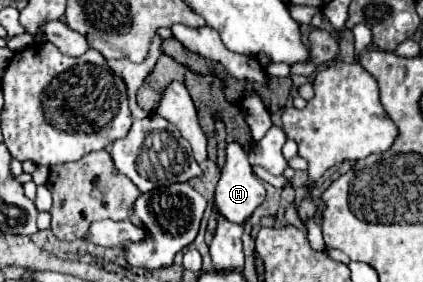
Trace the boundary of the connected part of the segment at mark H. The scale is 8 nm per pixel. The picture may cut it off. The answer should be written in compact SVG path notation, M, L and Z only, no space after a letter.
M230 142L226 146L226 164L222 168L222 174L216 184L216 192L214 192L214 202L220 214L226 216L230 222L244 222L264 202L264 198L266 198L264 184L254 174L252 164L248 160L248 152L238 142Z

